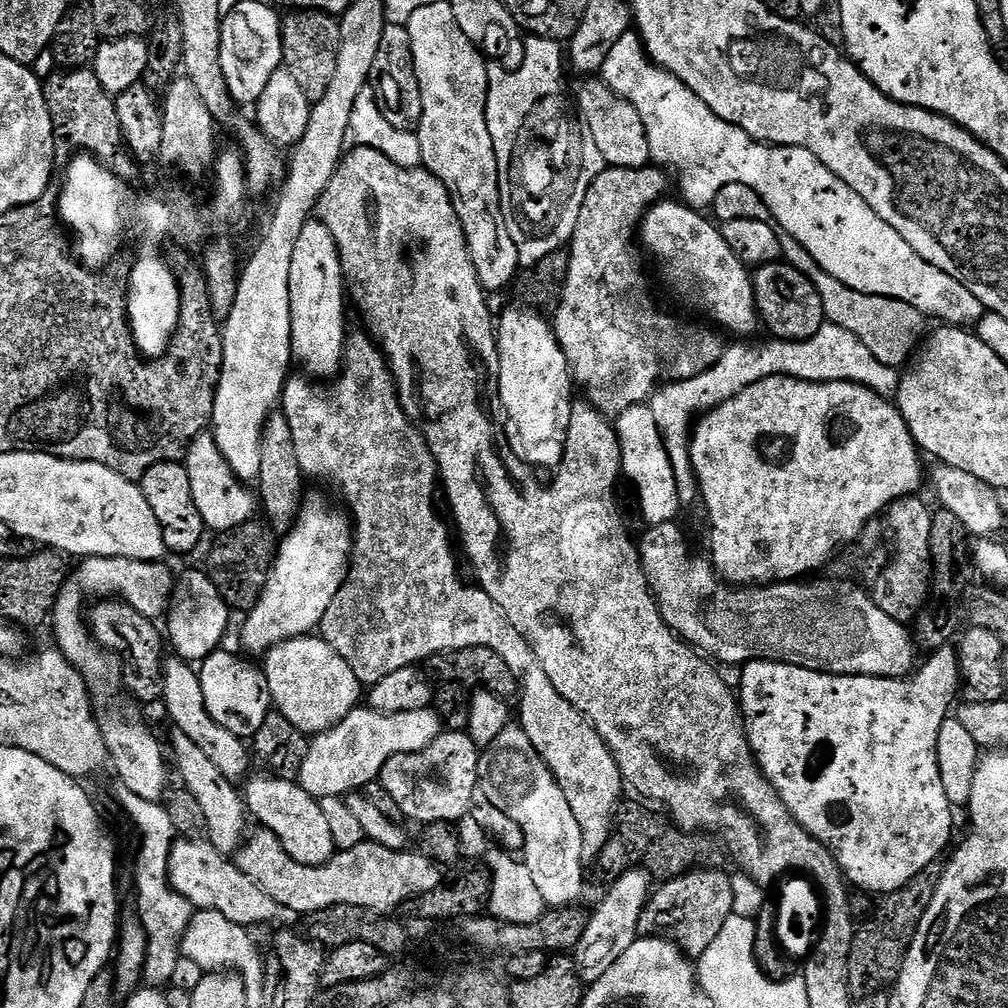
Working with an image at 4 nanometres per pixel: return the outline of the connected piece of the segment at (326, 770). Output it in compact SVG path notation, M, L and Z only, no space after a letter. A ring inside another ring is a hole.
M358 706L350 714L346 714L342 722L338 722L330 730L319 733L309 743L298 773L299 786L302 790L306 790L306 794L317 798L322 796L347 797L348 793L363 790L368 784L379 781L382 766L386 766L390 758L398 754L426 750L426 746L433 744L441 731L440 715L431 707L411 709L409 712L380 713L372 711L368 706Z

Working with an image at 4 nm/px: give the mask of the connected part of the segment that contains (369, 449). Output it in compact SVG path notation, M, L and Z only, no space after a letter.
M356 332L347 337L344 363L335 377L336 385L329 392L303 375L293 375L284 385L282 397L282 411L286 422L290 422L290 434L294 434L294 454L298 454L298 466L305 477L329 480L340 491L341 498L348 503L347 511L354 525L348 576L322 618L319 635L334 646L342 658L346 658L346 666L354 670L364 686L373 686L387 675L419 665L419 660L427 661L441 652L474 646L494 650L494 654L499 654L502 662L510 666L510 674L514 674L519 688L518 723L526 738L534 742L534 750L538 750L554 774L562 794L566 794L566 802L570 802L570 810L574 810L574 818L578 818L585 857L599 857L614 831L614 817L621 803L620 768L595 726L570 702L566 702L558 690L554 690L554 682L546 678L542 662L538 662L526 638L522 638L522 634L518 634L516 627L505 618L504 611L483 588L467 588L460 581L456 560L452 557L452 544L448 541L448 528L440 521L436 504L432 501L432 495L438 492L436 459L428 449L423 431L417 425L415 428L413 417L404 413L400 395L396 393L396 379L392 377L392 370L379 343L368 336Z

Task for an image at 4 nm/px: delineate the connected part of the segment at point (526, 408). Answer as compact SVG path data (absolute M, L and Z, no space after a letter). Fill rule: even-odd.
M524 306L508 308L504 317L499 317L496 324L498 334L498 396L507 417L506 436L511 448L516 451L520 460L541 460L544 464L552 464L562 452L561 441L565 439L568 430L568 420L560 411L564 408L564 399L574 386L571 372L566 362L565 352L556 343L556 333L553 325L543 320L543 315L529 310Z

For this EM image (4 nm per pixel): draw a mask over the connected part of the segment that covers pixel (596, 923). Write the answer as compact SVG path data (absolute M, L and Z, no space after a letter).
M638 867L615 877L611 883L612 889L605 894L596 913L591 913L586 930L574 949L576 968L585 985L598 982L598 978L602 978L602 974L606 974L606 970L610 970L610 966L614 966L614 962L618 962L618 958L622 958L622 954L626 954L626 950L630 950L632 943L638 939L639 918L649 899L654 880L643 868Z

